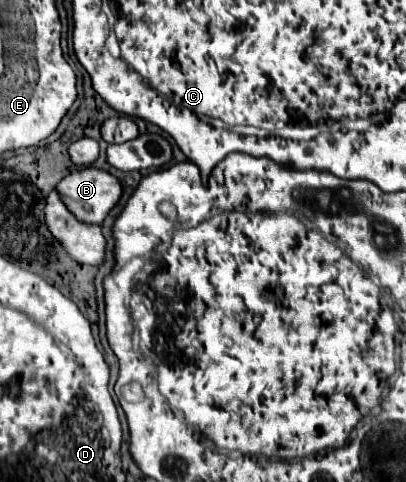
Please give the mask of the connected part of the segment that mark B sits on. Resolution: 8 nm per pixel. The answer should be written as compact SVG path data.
M83 168L65 176L57 192L77 220L101 224L123 196L123 184L107 170Z

